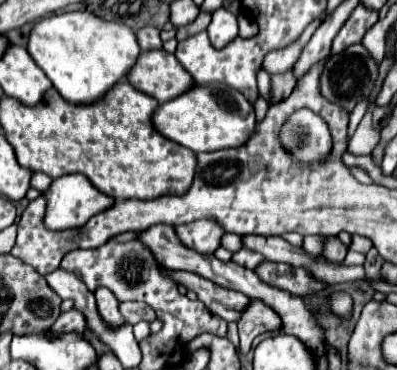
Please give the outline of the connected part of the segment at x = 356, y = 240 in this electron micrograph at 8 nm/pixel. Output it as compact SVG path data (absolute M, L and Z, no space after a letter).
M351 235L351 245L347 247L349 251L359 251L359 253L367 253L373 247L373 241L369 237L363 235Z

